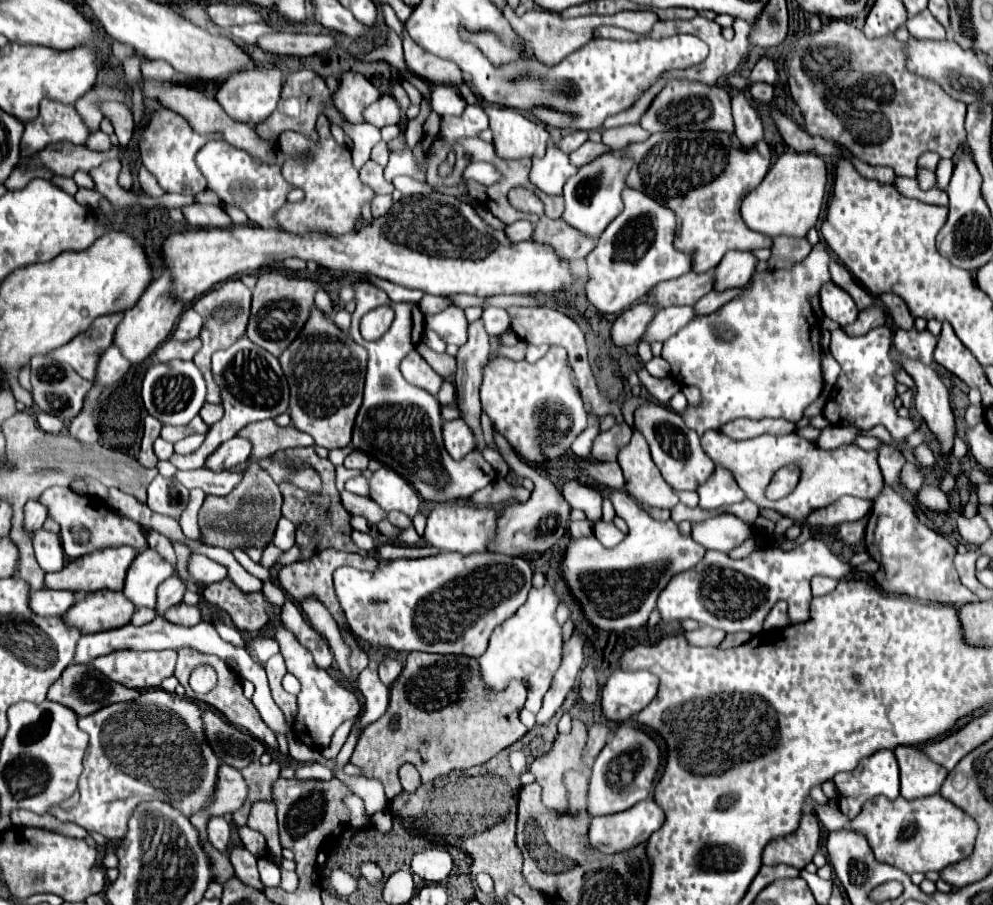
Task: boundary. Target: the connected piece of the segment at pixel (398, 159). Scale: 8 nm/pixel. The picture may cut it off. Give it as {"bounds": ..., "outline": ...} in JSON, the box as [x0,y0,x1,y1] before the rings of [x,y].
{"bounds":[384,151,426,183],"outline":[[[406,151],[402,155],[396,155],[396,153],[390,153],[390,161],[384,169],[384,177],[386,181],[392,183],[392,179],[396,175],[410,175],[418,181],[424,181],[426,179],[426,173],[420,173],[420,169],[416,167],[416,161],[414,161],[414,155],[412,151]]]}

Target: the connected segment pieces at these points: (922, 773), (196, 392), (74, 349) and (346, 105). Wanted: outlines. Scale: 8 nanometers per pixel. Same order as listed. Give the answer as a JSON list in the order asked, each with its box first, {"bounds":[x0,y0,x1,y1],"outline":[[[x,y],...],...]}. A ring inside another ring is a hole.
[{"bounds":[894,745,948,799],"outline":[[[898,745],[894,755],[900,765],[900,795],[906,799],[926,797],[940,791],[948,771],[930,761],[918,747]]]},{"bounds":[142,359,206,425],"outline":[[[174,359],[168,363],[154,363],[144,375],[142,401],[146,411],[162,425],[186,425],[206,403],[206,383],[192,361]]]},{"bounds":[50,313,122,381],"outline":[[[110,313],[98,317],[86,333],[80,333],[64,347],[50,353],[50,357],[68,363],[82,375],[84,379],[92,381],[96,377],[96,363],[100,355],[112,345],[116,325],[122,321],[122,313]]]},{"bounds":[332,71,380,123],"outline":[[[344,71],[340,75],[340,87],[332,93],[336,109],[350,123],[364,123],[362,111],[380,97],[380,91],[360,73]]]}]

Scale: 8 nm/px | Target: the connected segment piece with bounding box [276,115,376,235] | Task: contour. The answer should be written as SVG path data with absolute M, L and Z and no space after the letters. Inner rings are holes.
M324 115L318 117L316 133L318 133L318 143L310 141L306 135L298 131L284 131L278 137L278 145L282 147L286 155L310 151L312 159L310 163L302 163L302 165L296 161L286 161L286 165L282 167L284 179L292 181L294 187L300 187L306 197L302 203L284 205L278 211L276 219L290 233L306 235L306 233L318 231L318 233L328 233L328 235L344 235L356 229L364 203L370 203L376 193L358 179L358 171L352 167L350 151L334 141L330 133L330 123Z

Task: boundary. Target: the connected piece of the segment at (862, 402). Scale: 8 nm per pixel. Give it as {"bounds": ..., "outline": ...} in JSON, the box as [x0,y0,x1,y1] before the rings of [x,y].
{"bounds":[824,325,916,463],"outline":[[[886,325],[876,327],[874,331],[868,331],[862,337],[850,337],[842,329],[832,331],[830,353],[840,363],[842,373],[826,401],[824,417],[828,419],[828,423],[842,427],[852,425],[860,429],[872,429],[874,425],[884,425],[890,431],[890,435],[898,441],[896,449],[902,451],[906,461],[916,463],[912,455],[912,447],[904,445],[904,437],[914,433],[916,425],[910,417],[898,417],[894,407],[894,397],[896,397],[894,373],[898,371],[898,367],[890,359],[890,345],[892,345],[892,333]]]}

